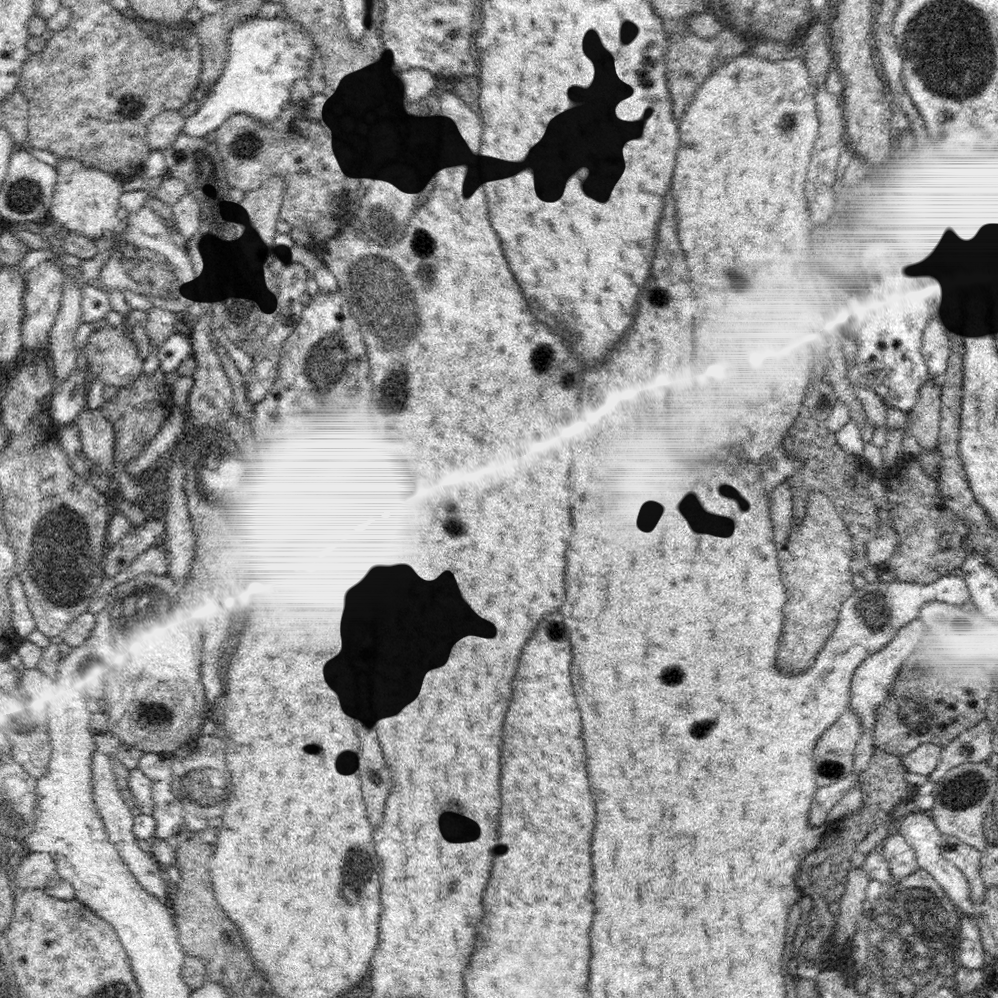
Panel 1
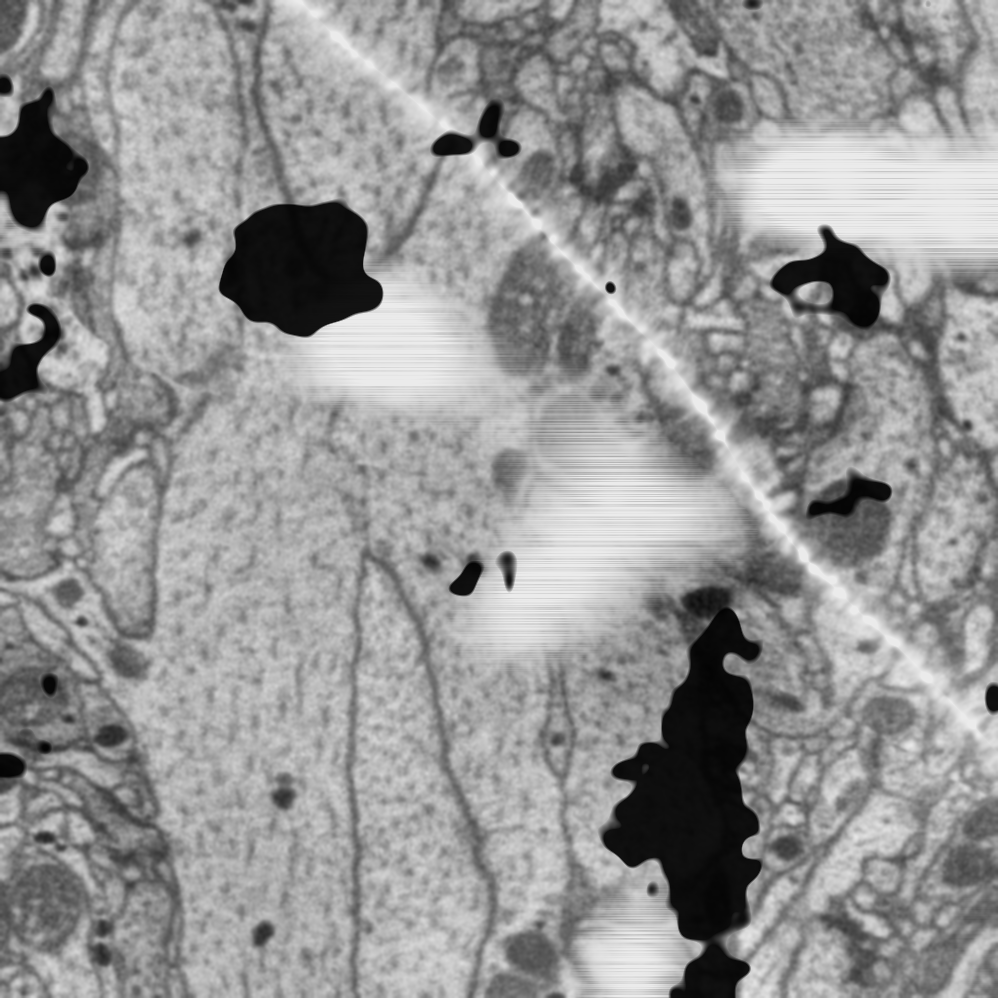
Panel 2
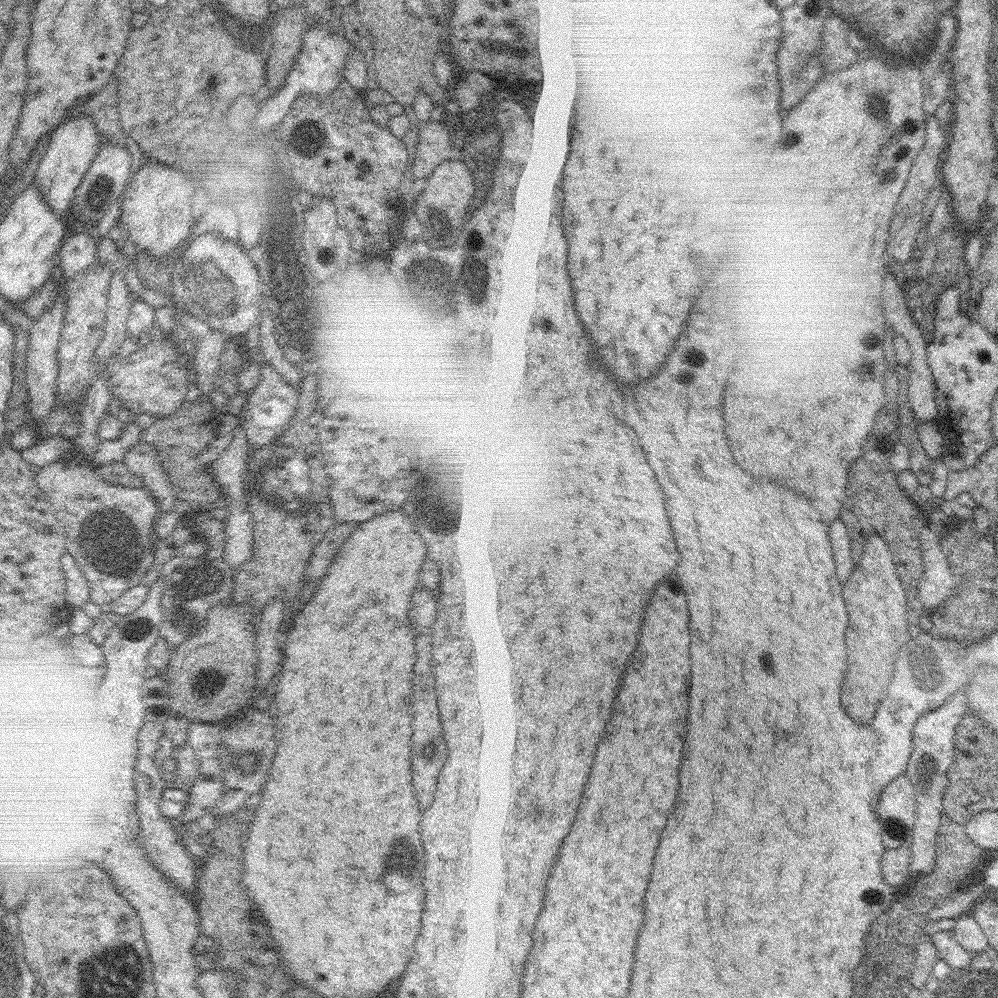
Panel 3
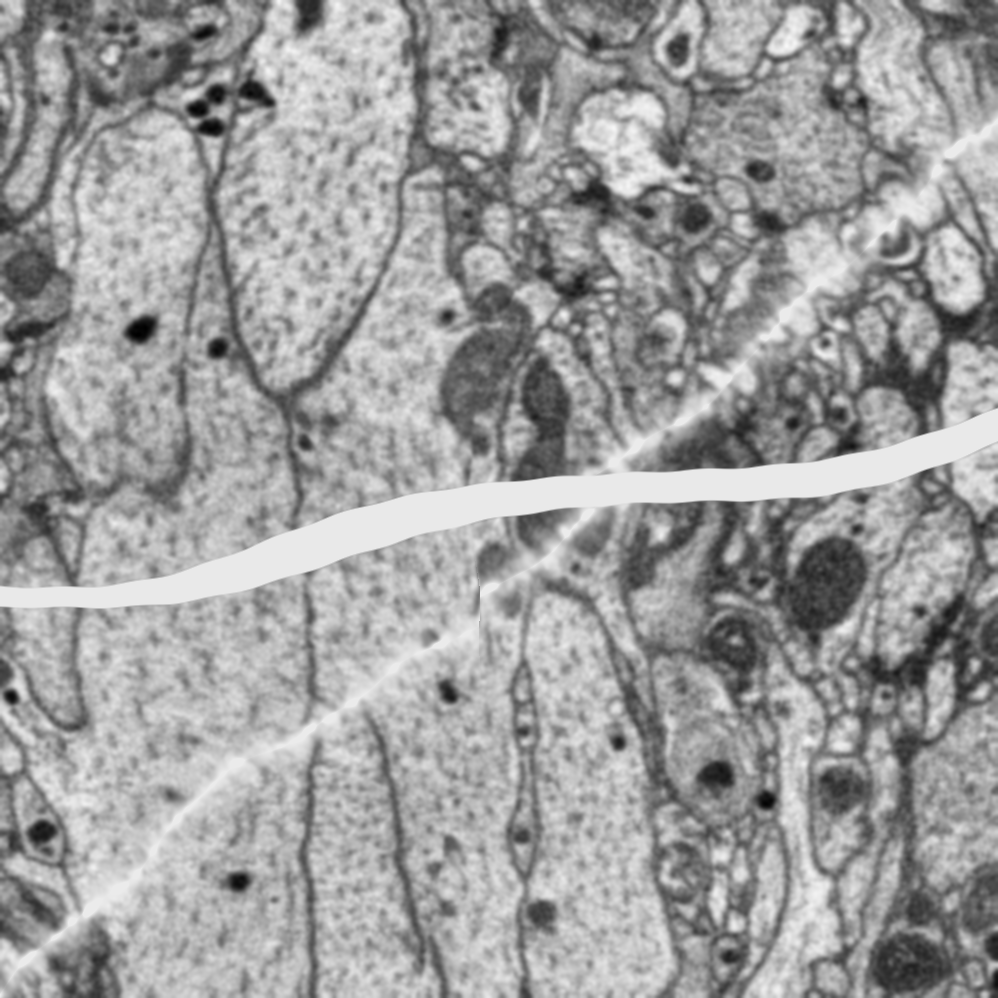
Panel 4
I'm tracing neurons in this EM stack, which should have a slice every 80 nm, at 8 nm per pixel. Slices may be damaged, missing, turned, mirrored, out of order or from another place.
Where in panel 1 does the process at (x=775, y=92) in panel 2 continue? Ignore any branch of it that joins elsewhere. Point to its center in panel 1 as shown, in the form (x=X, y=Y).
(x=161, y=133)

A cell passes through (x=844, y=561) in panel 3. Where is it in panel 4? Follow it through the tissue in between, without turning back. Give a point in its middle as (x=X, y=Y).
(x=68, y=535)

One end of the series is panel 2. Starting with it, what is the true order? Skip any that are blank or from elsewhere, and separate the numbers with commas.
2, 4, 1, 3

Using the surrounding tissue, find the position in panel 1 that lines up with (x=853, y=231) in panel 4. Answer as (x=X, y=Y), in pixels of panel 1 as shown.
(x=41, y=168)

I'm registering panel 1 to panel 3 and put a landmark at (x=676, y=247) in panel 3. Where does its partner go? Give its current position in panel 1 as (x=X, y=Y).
(x=617, y=241)

